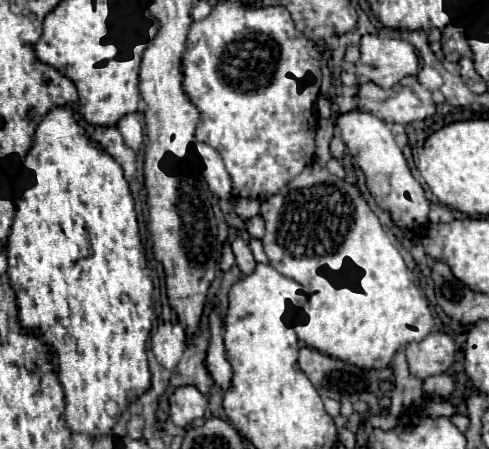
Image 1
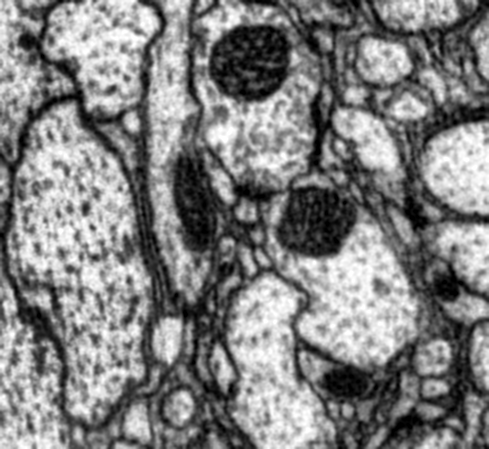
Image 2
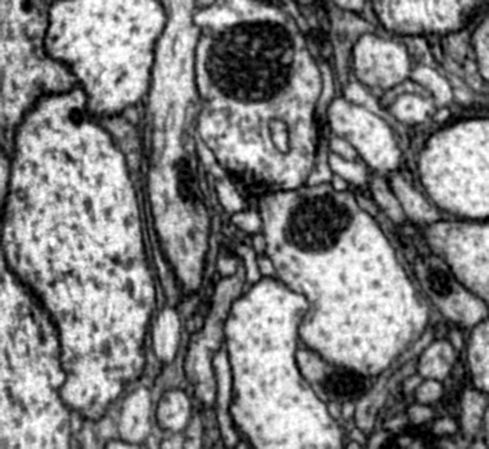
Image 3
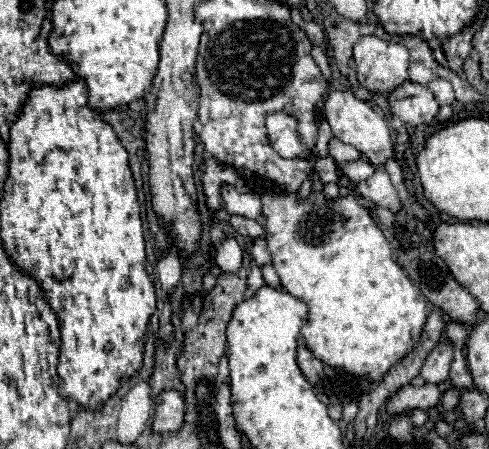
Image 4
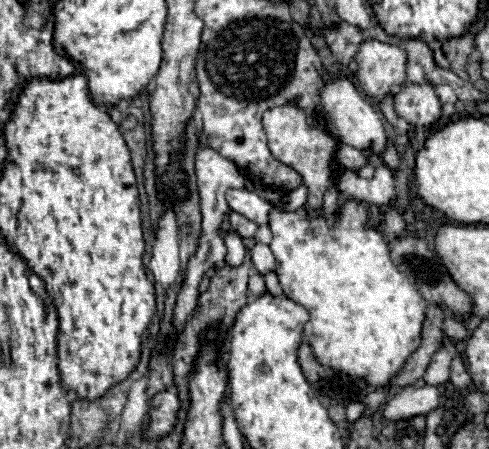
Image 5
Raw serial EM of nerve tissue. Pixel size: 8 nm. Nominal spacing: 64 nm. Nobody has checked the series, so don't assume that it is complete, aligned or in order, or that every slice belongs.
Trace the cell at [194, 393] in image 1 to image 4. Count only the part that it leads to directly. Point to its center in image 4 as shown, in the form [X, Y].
[170, 406]

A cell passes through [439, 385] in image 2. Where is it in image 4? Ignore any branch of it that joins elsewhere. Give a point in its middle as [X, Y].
[408, 398]

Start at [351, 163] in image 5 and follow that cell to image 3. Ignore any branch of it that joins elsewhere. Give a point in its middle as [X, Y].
[341, 147]

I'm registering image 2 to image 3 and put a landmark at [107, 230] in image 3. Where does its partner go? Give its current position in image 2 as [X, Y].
[107, 230]

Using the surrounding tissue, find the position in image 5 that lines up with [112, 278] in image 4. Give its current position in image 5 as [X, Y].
[112, 278]

